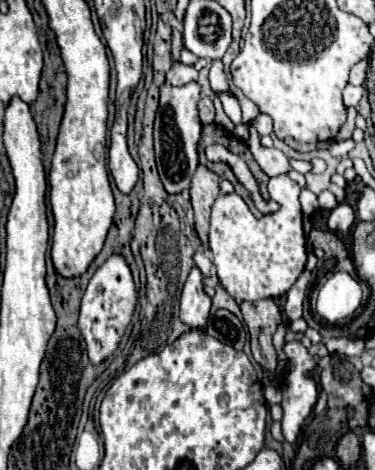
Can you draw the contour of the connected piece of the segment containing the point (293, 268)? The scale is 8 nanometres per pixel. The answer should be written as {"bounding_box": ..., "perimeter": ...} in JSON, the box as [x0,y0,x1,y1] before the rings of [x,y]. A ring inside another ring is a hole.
{"bounding_box":[210,174,306,302],"perimeter":[[[284,174],[269,179],[269,196],[279,203],[280,210],[274,214],[266,214],[264,218],[256,218],[246,202],[238,194],[224,194],[218,196],[212,206],[212,220],[210,220],[210,250],[214,252],[214,266],[220,276],[220,284],[224,290],[236,298],[238,302],[244,300],[260,300],[260,298],[278,298],[290,290],[290,286],[298,280],[306,264],[306,240],[302,230],[302,212],[298,202],[300,186]]]}

